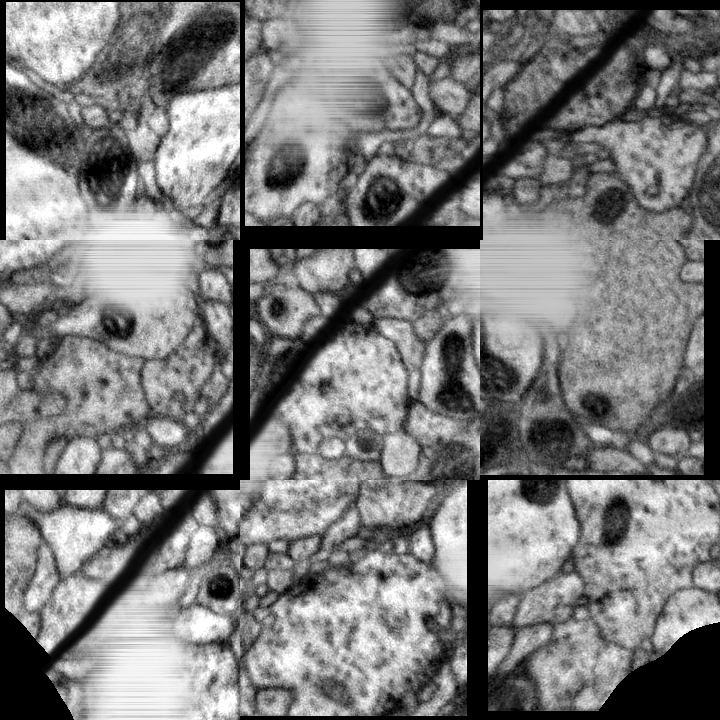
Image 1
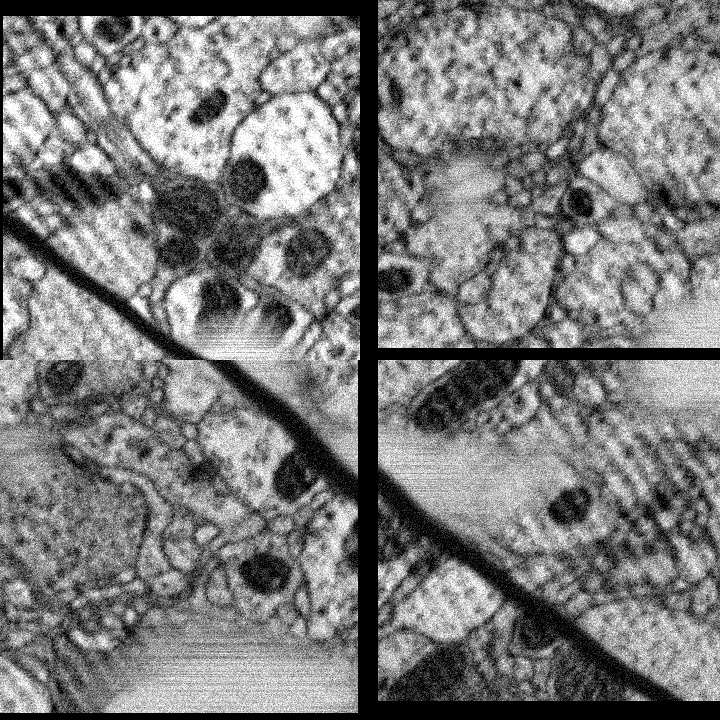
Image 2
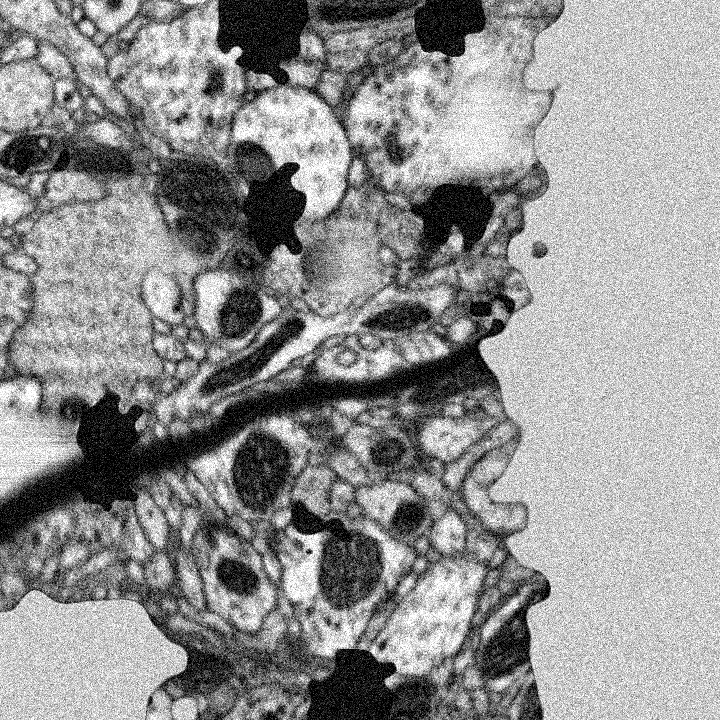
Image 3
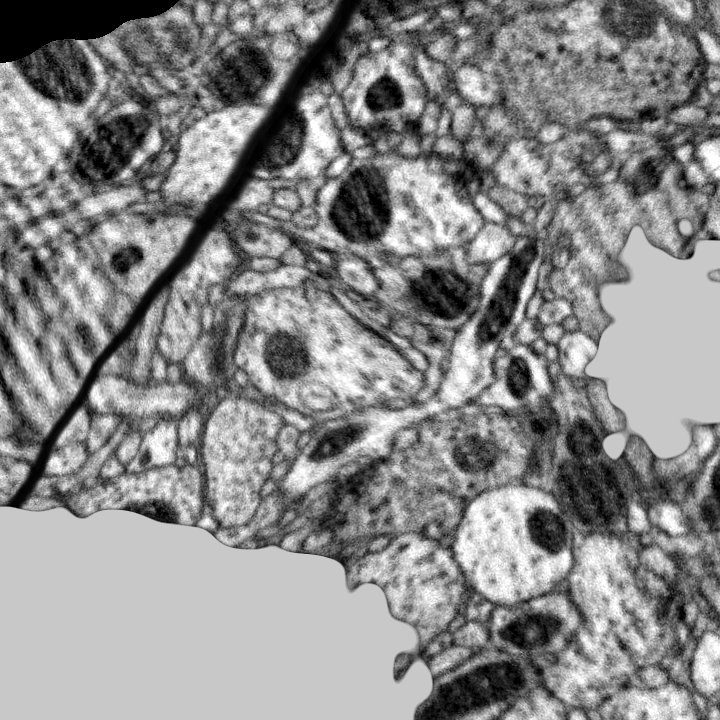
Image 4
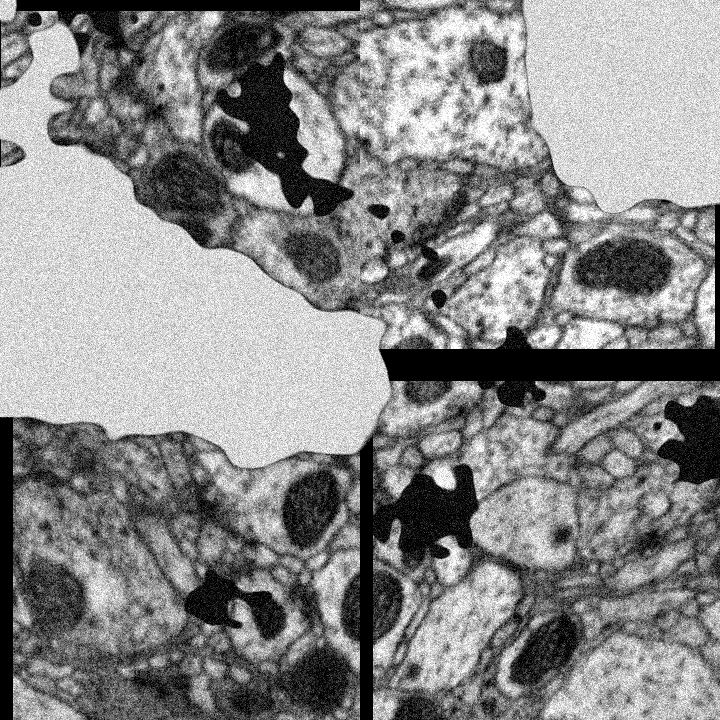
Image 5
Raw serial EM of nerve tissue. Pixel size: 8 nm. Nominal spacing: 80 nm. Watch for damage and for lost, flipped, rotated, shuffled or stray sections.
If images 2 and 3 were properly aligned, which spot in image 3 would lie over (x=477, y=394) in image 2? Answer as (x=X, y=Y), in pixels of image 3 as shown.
(x=466, y=385)

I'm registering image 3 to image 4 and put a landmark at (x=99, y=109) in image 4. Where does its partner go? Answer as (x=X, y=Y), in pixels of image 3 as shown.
(x=525, y=676)

